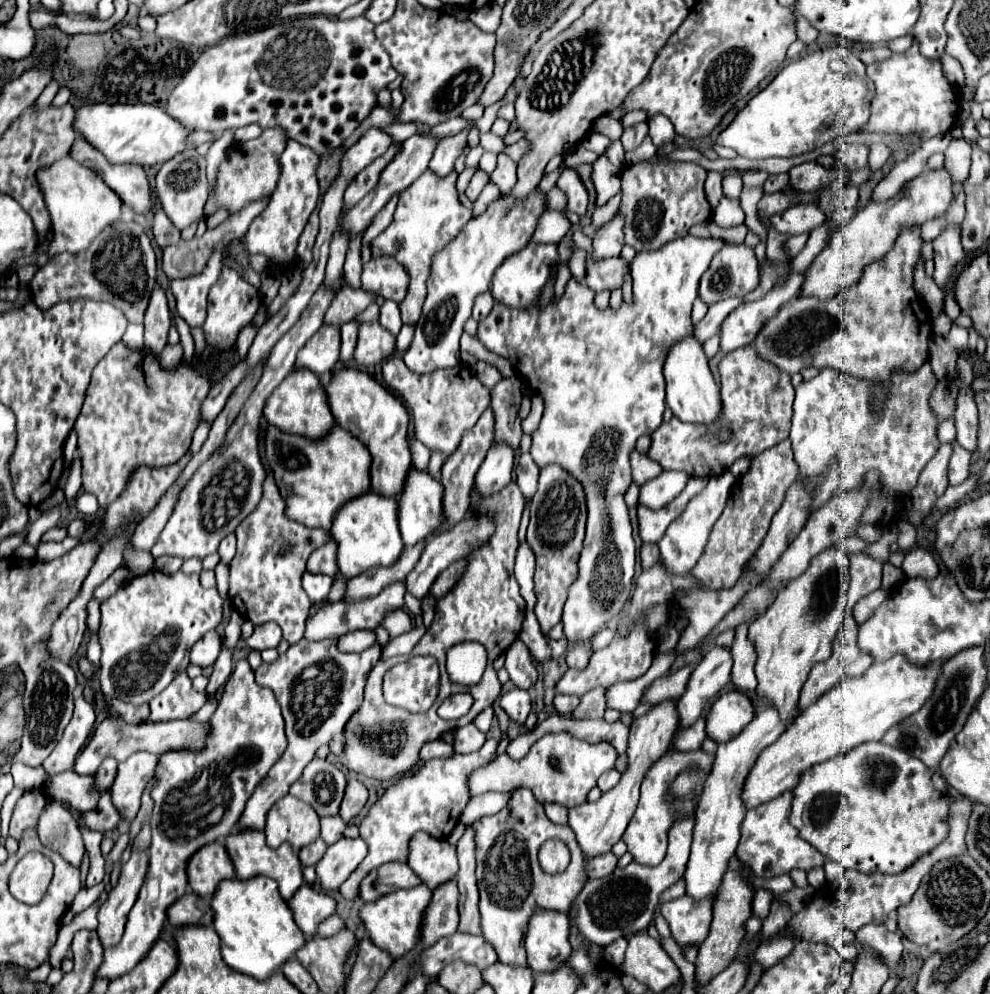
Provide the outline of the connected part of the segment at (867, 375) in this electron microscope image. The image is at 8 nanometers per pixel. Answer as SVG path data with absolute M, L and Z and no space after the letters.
M909 231L909 235L901 235L891 251L885 257L869 263L863 269L863 275L855 285L845 287L841 293L829 299L805 297L797 295L789 303L785 303L775 317L767 319L763 329L757 333L753 347L757 355L771 365L775 365L783 373L799 373L803 367L833 367L845 375L863 379L863 381L889 381L893 373L917 371L929 357L929 337L933 331L933 321L925 313L915 289L913 289L913 269L919 261L921 251L919 231Z

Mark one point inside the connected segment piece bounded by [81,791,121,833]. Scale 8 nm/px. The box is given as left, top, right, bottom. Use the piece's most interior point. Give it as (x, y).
(104, 817)

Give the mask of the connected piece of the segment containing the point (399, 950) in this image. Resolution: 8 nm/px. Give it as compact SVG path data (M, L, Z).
M425 885L419 887L411 887L411 889L399 889L399 891L391 891L389 895L379 897L377 901L365 903L359 909L359 917L365 925L367 935L371 937L371 941L387 951L391 957L397 959L397 955L405 955L407 951L413 949L413 943L417 941L417 927L421 927L421 911L425 911L425 907L429 905L431 899L431 891Z

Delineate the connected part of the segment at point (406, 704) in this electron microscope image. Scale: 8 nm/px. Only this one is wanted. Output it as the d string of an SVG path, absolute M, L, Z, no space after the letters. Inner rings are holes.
M413 657L385 675L387 703L411 713L427 711L439 695L439 669L433 657Z

